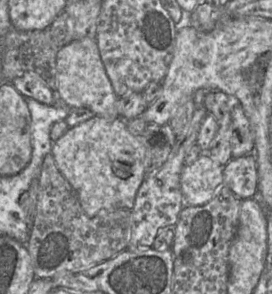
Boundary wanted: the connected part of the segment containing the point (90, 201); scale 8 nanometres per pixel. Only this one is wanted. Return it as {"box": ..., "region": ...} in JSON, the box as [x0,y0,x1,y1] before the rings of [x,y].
{"box":[51,118,145,217],"region":[[[93,118],[69,128],[53,142],[51,153],[61,174],[76,191],[81,208],[89,217],[100,211],[132,210],[136,193],[145,176],[144,146],[119,118]]]}

